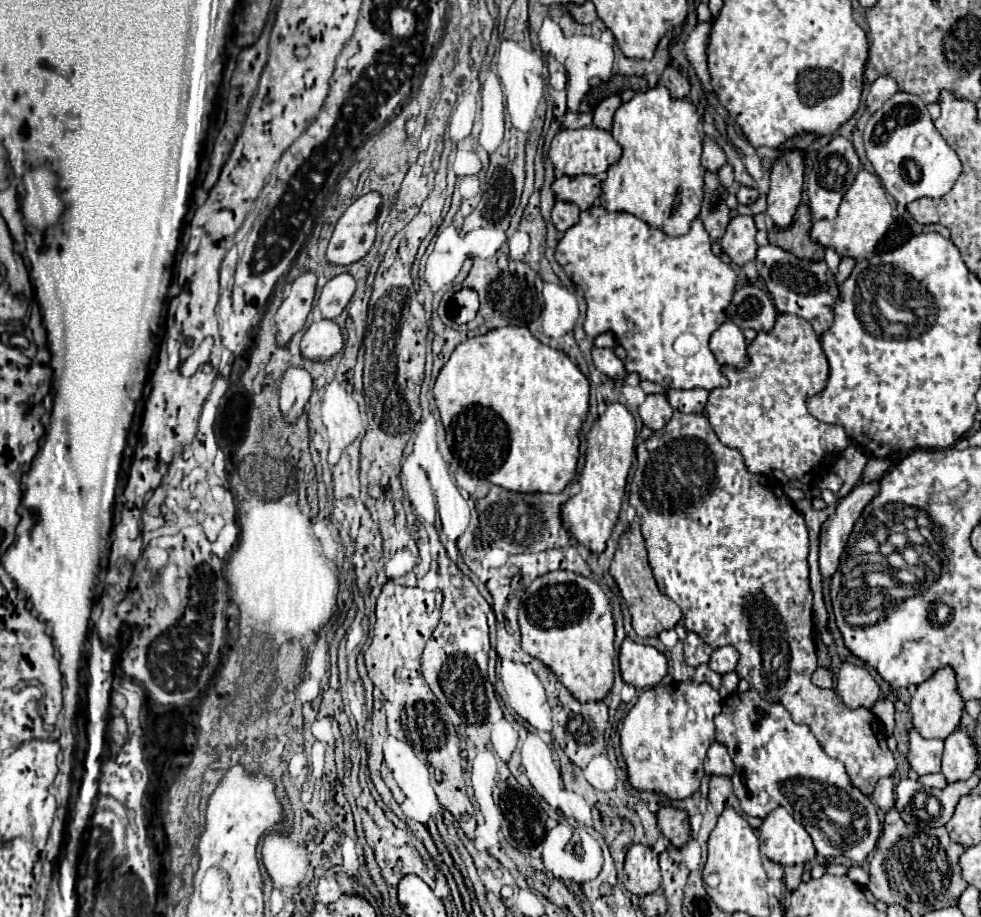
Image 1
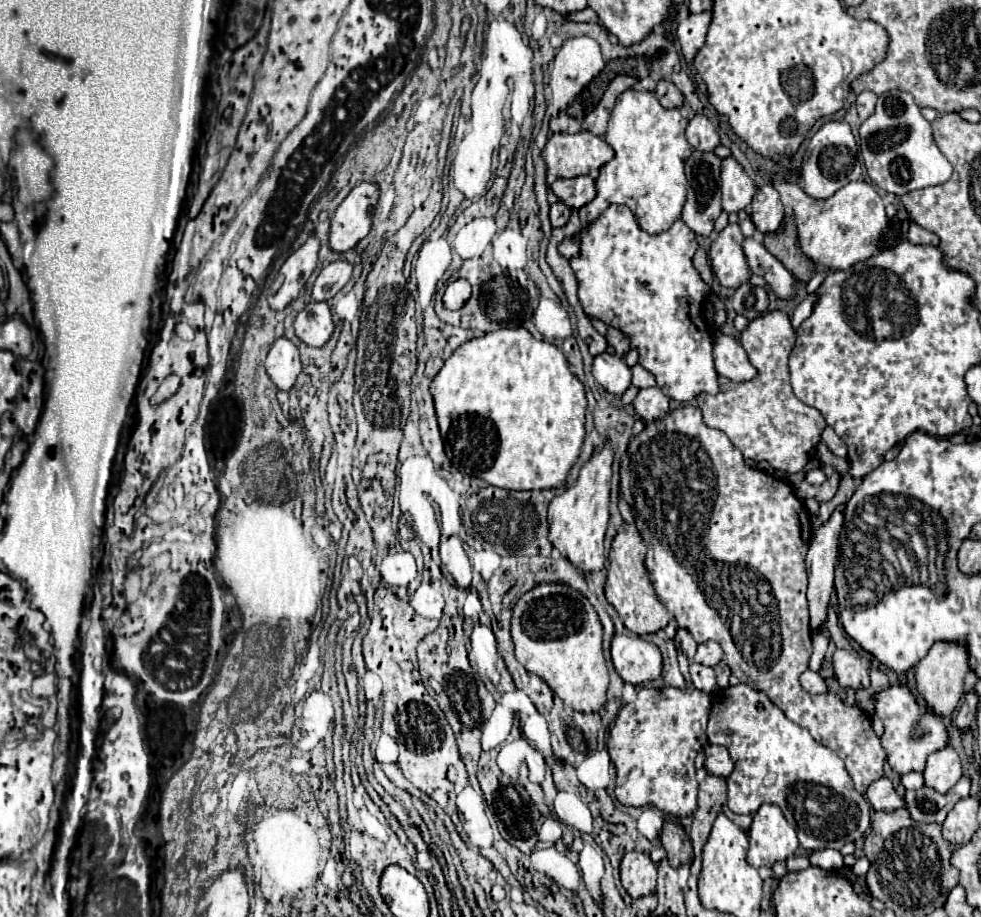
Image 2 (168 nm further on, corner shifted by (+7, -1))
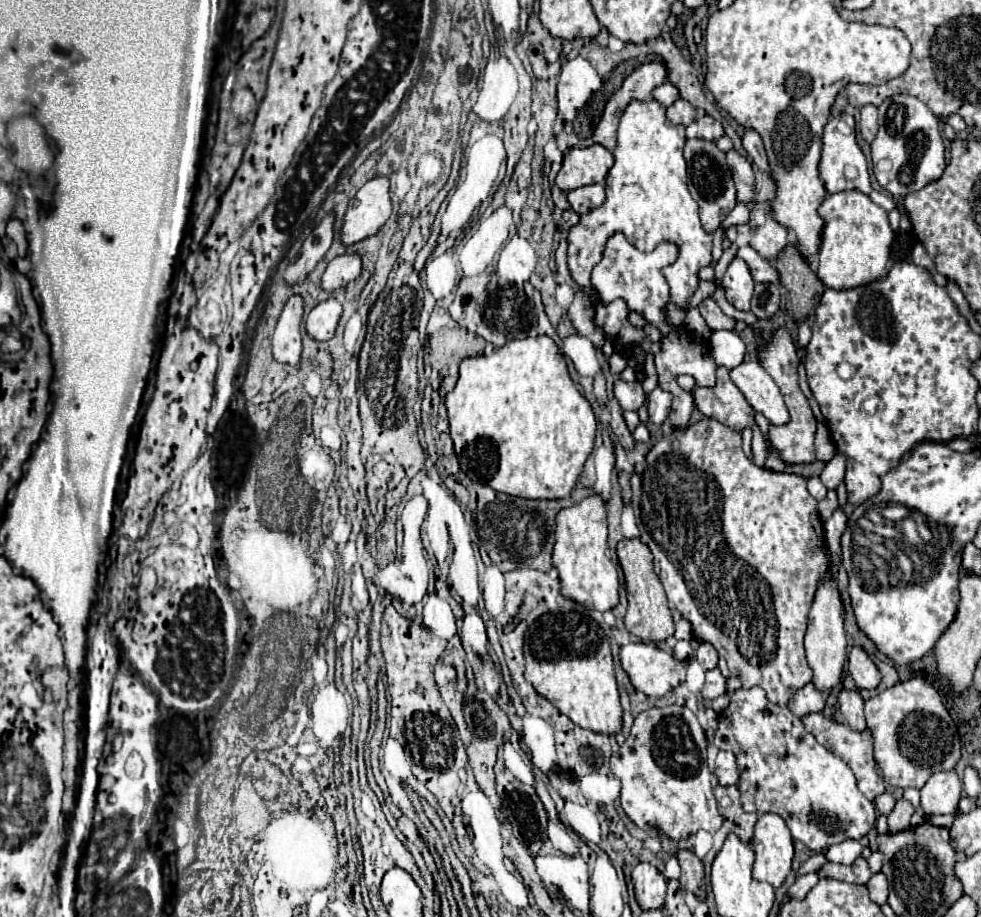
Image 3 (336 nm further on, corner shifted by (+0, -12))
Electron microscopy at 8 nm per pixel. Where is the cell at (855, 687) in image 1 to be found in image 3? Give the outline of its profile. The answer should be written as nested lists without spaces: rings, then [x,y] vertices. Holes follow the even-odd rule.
[[[854,646],[848,654],[848,672],[852,674],[858,690],[876,690],[880,684],[878,668],[868,660],[862,648]]]

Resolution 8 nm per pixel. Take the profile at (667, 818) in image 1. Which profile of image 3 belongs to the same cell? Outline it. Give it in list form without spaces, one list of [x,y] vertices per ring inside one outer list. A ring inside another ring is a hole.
[[[680,850],[676,854],[680,866],[682,866],[682,876],[680,884],[688,892],[696,894],[700,900],[706,898],[706,888],[704,888],[704,866],[702,860],[692,852],[692,850]]]

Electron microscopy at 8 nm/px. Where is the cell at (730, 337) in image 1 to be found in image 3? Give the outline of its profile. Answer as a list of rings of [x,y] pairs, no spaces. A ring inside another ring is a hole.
[[[742,362],[736,368],[730,370],[730,380],[742,390],[750,406],[764,414],[772,424],[786,424],[788,422],[788,410],[784,406],[782,394],[772,380],[772,376],[756,362]]]

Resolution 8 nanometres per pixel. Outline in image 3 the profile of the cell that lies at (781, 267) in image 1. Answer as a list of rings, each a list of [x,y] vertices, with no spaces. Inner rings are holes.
[[[750,246],[738,248],[738,258],[742,258],[748,264],[754,282],[770,282],[770,284],[782,286],[778,270],[772,266],[770,260],[758,256],[758,252],[754,252],[754,248],[750,248]]]

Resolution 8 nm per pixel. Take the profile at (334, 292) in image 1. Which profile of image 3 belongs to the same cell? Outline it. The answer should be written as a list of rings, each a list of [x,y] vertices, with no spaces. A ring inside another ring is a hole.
[[[344,254],[334,258],[324,276],[322,276],[322,284],[320,288],[326,292],[334,292],[340,288],[346,288],[348,284],[352,284],[356,278],[360,276],[360,256],[356,254]]]

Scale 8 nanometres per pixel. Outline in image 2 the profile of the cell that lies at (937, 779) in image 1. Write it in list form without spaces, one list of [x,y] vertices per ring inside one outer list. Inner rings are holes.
[[[907,773],[901,777],[901,785],[905,789],[921,789],[923,787],[923,775],[921,773]]]

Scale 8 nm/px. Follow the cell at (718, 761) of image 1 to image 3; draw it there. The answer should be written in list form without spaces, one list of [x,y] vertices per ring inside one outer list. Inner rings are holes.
[[[720,750],[716,756],[716,764],[714,764],[714,774],[718,776],[720,786],[734,786],[738,784],[740,772],[738,772],[738,764],[736,764],[736,756],[732,752],[724,752]]]

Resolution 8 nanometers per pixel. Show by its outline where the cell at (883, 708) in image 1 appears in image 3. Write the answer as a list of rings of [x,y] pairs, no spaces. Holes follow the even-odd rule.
[[[872,656],[872,660],[874,660],[874,664],[878,666],[878,670],[880,670],[880,674],[882,674],[882,682],[880,682],[880,686],[878,686],[878,692],[894,686],[894,684],[898,682],[898,672],[896,672],[896,668],[894,668],[890,662],[878,660],[876,656]]]

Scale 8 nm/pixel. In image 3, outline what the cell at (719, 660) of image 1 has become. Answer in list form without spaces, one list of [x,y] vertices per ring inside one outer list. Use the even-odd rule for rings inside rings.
[[[702,642],[702,644],[698,646],[698,650],[696,650],[696,660],[702,664],[704,670],[712,670],[712,668],[718,666],[718,652],[714,650],[712,644]]]

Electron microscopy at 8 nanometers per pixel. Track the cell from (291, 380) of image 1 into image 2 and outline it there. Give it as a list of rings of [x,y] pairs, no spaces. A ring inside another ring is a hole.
[[[285,335],[277,337],[269,349],[267,359],[265,359],[265,369],[271,377],[271,381],[279,389],[283,389],[283,391],[291,389],[301,371],[297,345],[293,341],[289,341]]]

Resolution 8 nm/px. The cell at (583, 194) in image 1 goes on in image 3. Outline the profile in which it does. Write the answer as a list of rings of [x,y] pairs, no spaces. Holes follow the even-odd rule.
[[[592,184],[592,186],[582,186],[572,192],[568,192],[568,204],[576,214],[586,214],[592,208],[600,206],[604,202],[604,186],[602,184]]]

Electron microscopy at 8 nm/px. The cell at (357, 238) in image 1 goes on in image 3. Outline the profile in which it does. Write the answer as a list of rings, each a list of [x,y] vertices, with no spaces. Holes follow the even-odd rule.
[[[388,178],[368,180],[356,196],[350,200],[344,224],[342,224],[342,244],[352,246],[380,232],[392,214]]]

